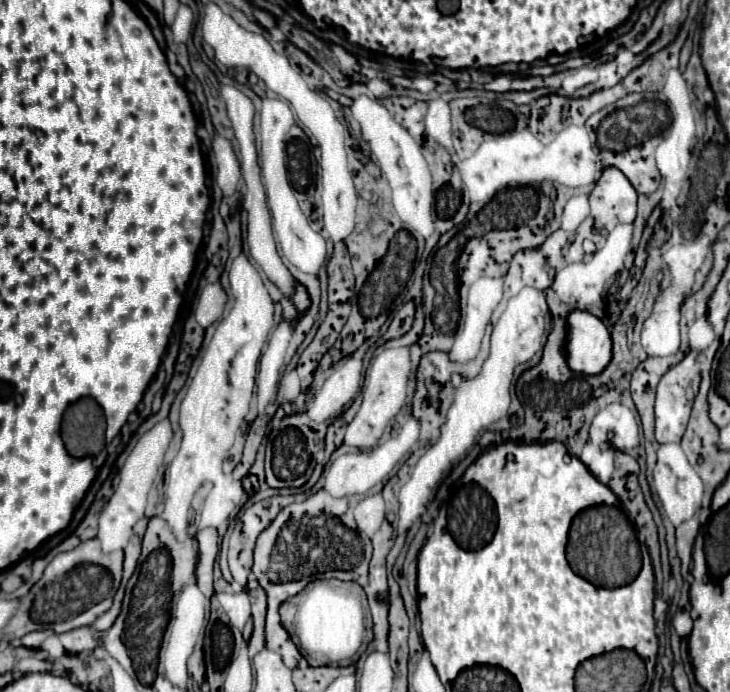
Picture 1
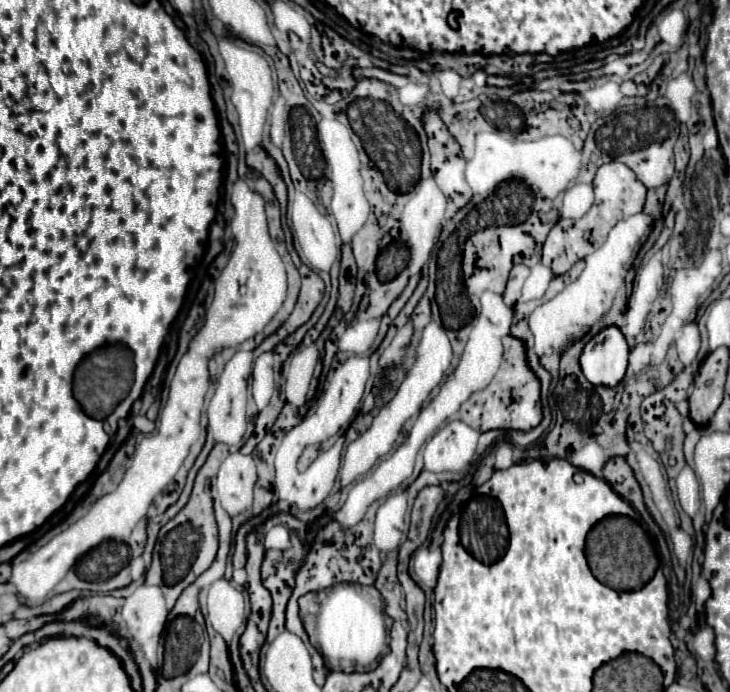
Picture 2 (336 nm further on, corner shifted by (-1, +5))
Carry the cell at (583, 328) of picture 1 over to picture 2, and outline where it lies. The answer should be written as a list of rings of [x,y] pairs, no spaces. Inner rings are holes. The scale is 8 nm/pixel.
[[[605,327],[599,331],[581,353],[581,369],[589,383],[613,387],[627,369],[629,345],[617,327]]]

